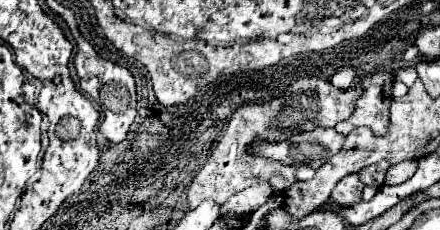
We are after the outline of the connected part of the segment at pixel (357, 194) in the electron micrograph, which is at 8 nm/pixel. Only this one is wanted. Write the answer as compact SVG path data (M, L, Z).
M349 174L339 180L339 184L333 190L331 200L335 204L353 204L361 200L361 192L363 192L363 184L359 180L359 174Z

